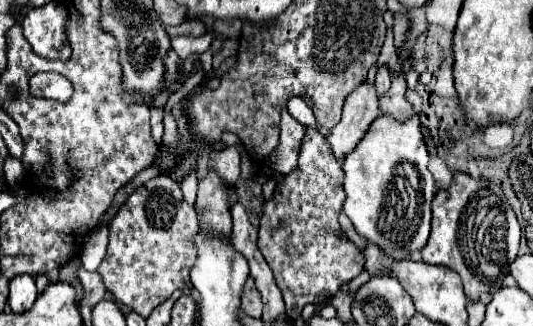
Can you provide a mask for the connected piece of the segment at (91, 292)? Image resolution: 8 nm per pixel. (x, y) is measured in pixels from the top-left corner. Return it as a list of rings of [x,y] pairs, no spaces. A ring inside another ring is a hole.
[[[83,265],[77,267],[77,277],[83,285],[83,299],[79,303],[79,309],[93,309],[105,297],[105,283],[99,273],[89,273],[83,269]]]

